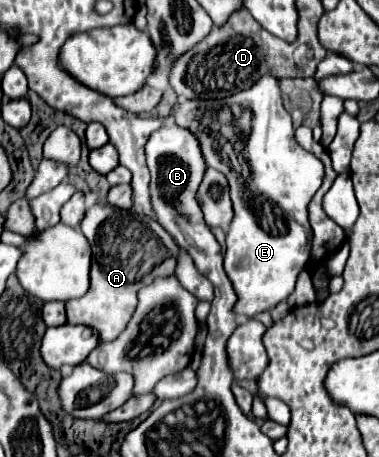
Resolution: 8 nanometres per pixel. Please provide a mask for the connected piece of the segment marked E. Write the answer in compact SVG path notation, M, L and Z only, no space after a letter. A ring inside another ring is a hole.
M268 72L256 82L256 86L238 92L226 100L212 100L206 104L184 102L176 108L174 122L178 126L194 130L194 134L200 138L206 164L220 170L230 182L234 220L226 234L224 270L238 294L238 302L234 306L236 314L252 318L258 312L274 308L278 302L292 294L298 274L308 264L308 204L320 188L324 176L322 162L300 148L294 140L290 114L282 106L278 78ZM234 104L240 108L228 108ZM236 110L242 114L246 112L242 124L236 118ZM248 188L256 194L246 194Z

